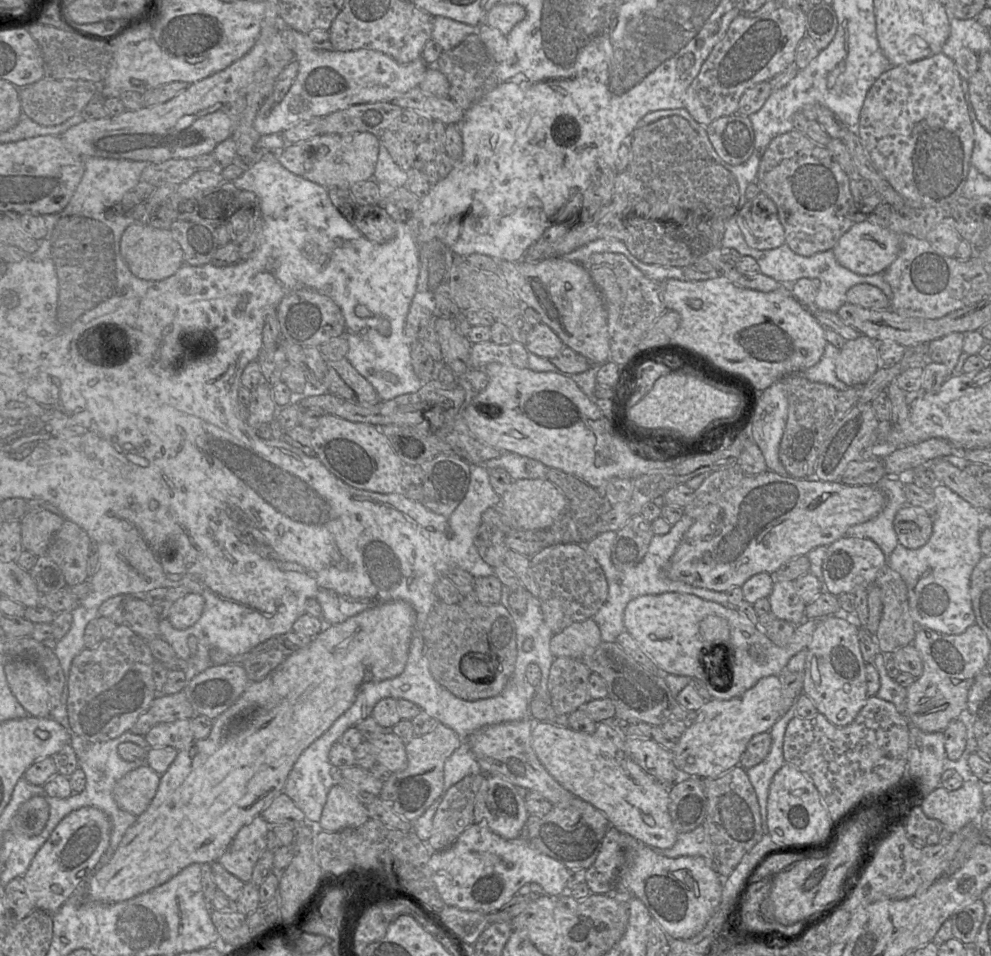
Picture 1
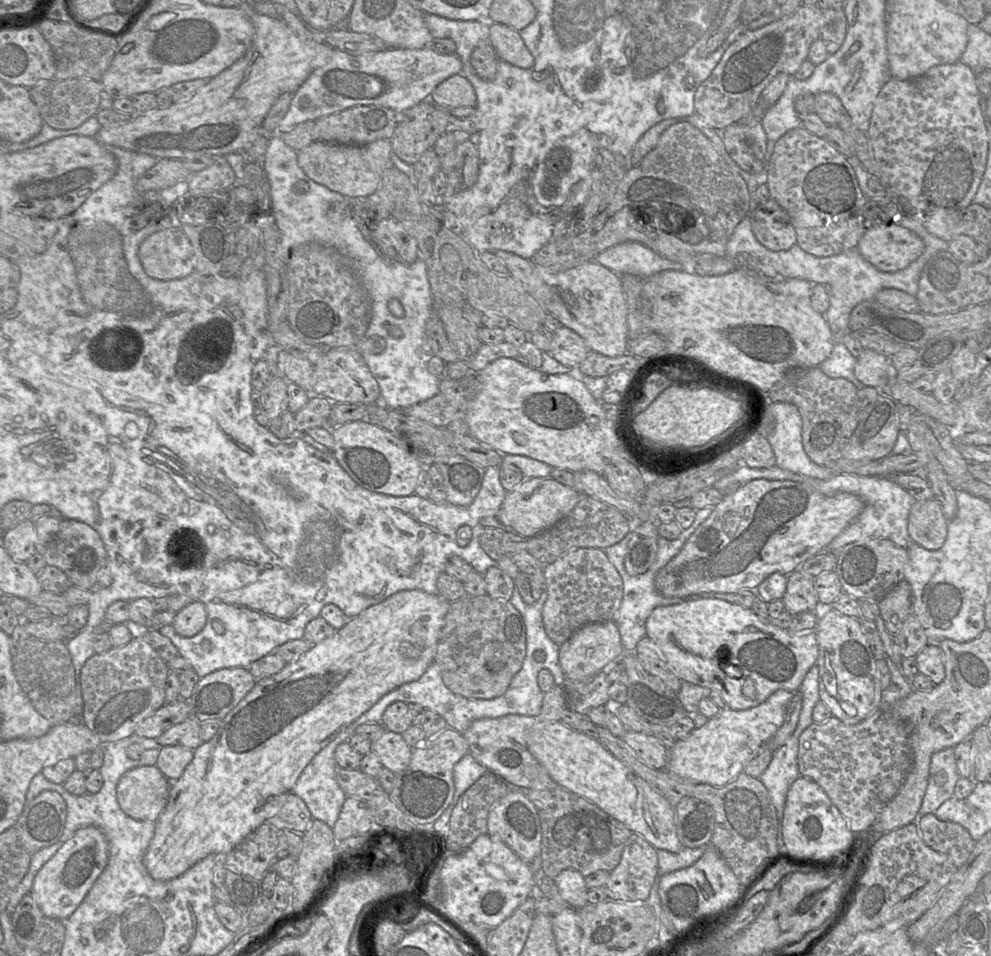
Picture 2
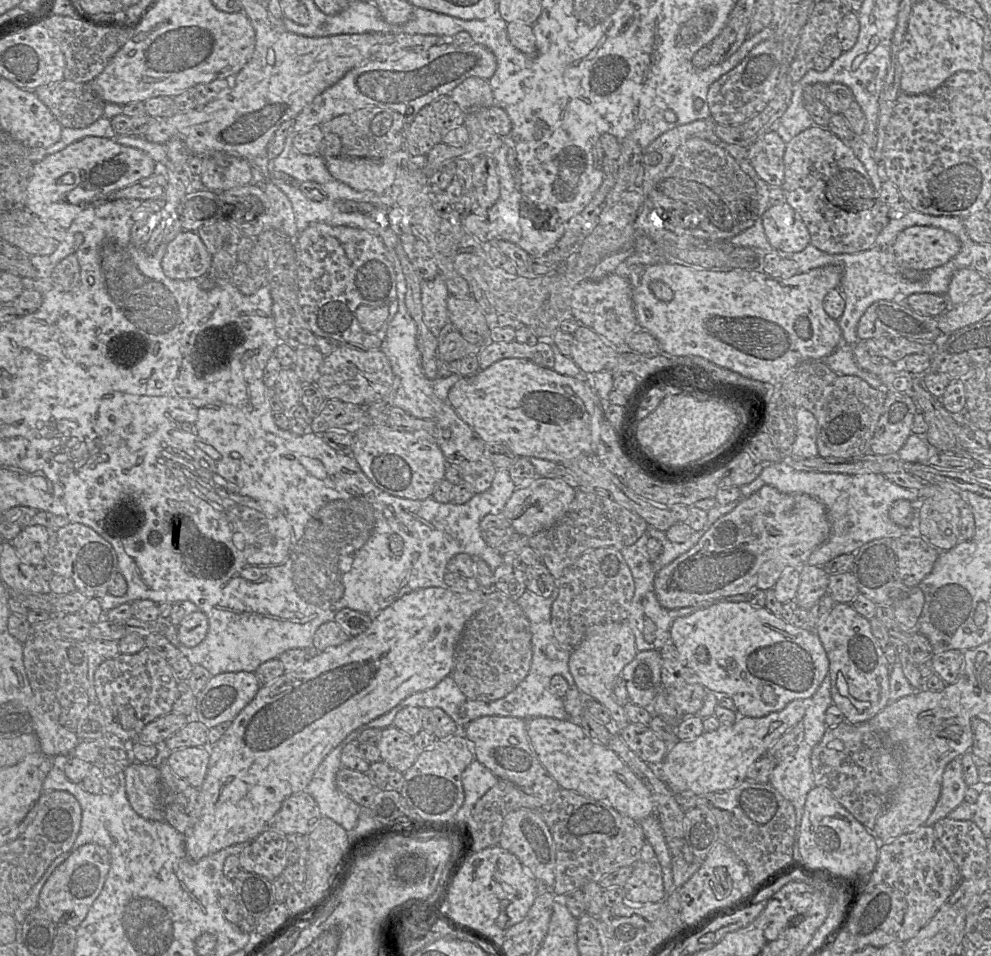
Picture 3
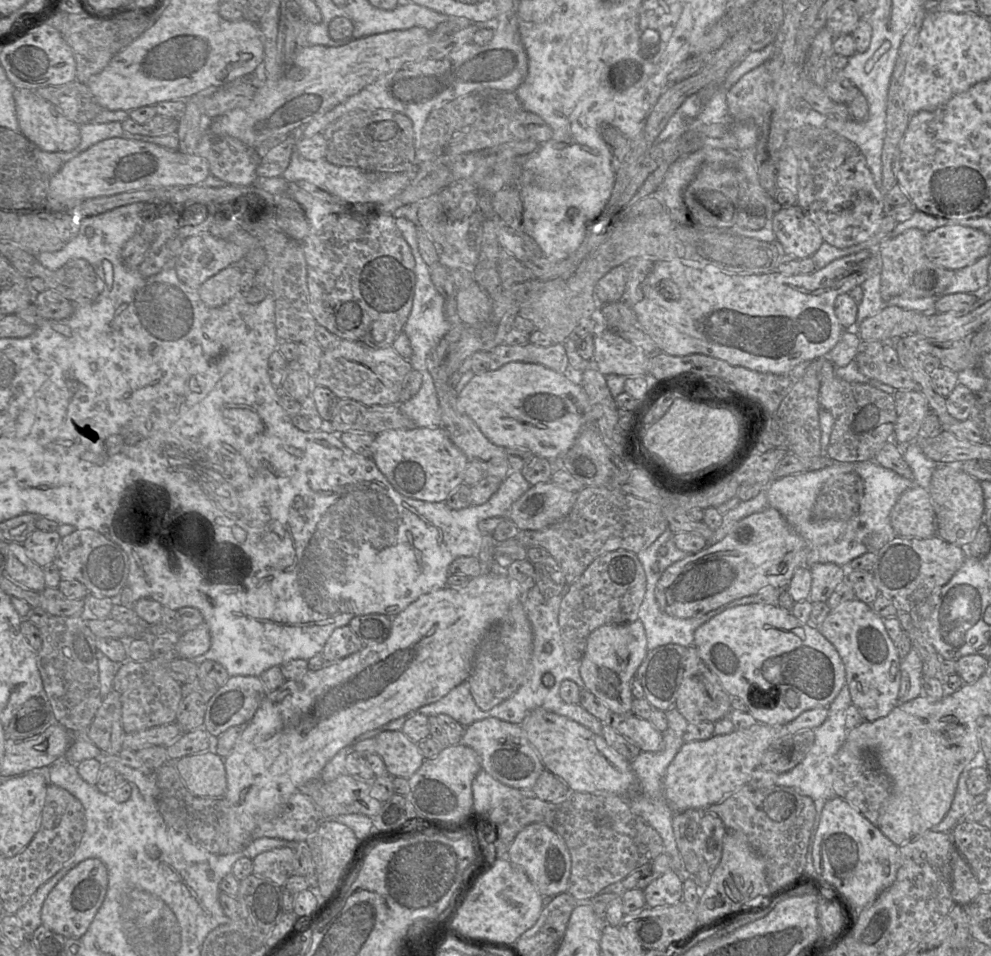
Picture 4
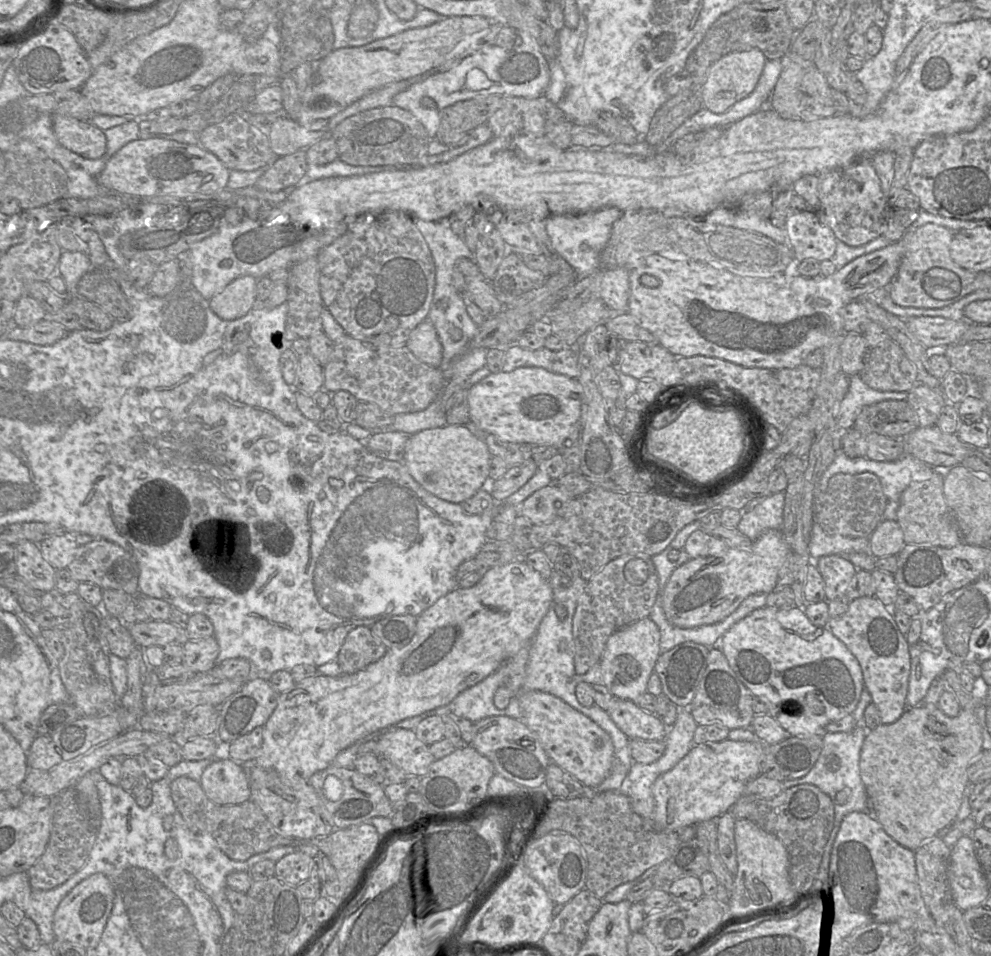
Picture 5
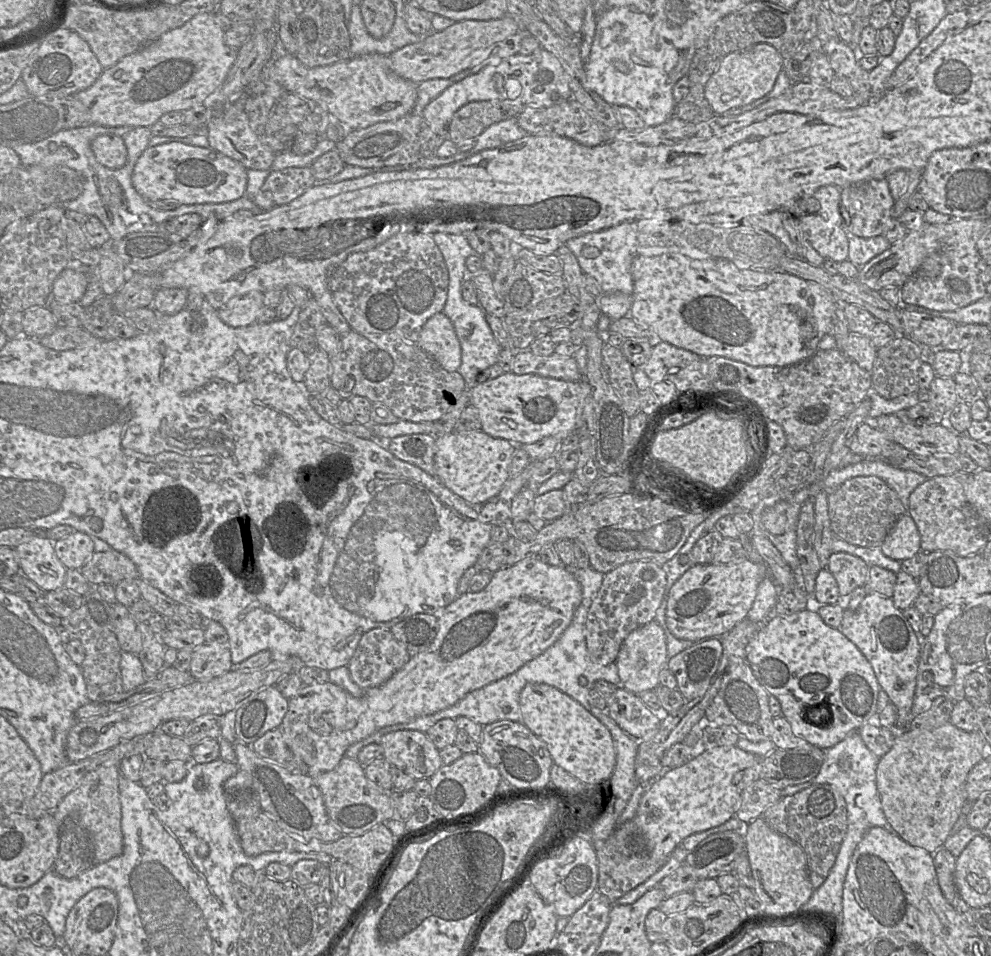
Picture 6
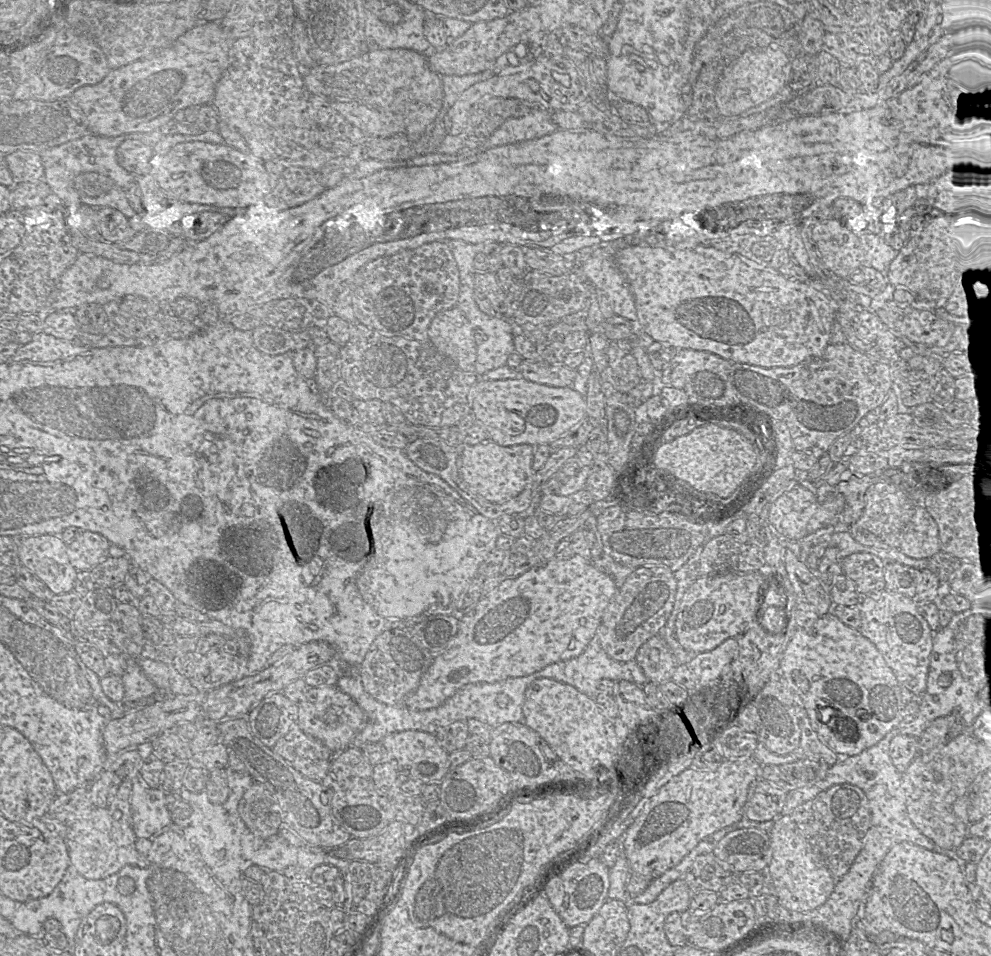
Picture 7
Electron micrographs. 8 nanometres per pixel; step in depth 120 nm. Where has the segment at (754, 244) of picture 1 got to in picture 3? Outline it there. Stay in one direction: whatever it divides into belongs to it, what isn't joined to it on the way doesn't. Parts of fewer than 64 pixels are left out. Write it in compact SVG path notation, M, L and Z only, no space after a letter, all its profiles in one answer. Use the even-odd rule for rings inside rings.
M789 204L769 207L761 220L769 243L778 253L798 253L810 245L811 237L805 223Z

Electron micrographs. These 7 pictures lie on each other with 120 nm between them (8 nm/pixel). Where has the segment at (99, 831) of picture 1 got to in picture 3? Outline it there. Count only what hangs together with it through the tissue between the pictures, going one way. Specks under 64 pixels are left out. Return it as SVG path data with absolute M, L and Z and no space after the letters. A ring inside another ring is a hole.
M88 843L71 852L50 875L42 887L38 907L56 925L77 928L86 918L90 907L99 896L110 869L110 854L98 844Z

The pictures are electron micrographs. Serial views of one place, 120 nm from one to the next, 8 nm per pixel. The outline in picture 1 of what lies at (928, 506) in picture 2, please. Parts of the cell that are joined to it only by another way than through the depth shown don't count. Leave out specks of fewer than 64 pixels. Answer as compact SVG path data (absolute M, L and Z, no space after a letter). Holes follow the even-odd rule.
M907 504L897 512L894 518L894 529L899 544L909 549L917 549L930 539L933 520L922 508Z

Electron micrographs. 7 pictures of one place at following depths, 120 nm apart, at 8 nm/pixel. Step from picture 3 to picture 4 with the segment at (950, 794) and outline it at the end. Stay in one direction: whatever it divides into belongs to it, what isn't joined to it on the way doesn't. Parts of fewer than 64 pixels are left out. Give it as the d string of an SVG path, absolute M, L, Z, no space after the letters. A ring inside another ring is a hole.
M964 770L957 783L951 807L943 820L931 830L934 832L950 833L950 831L970 812L974 796L968 792L968 771Z

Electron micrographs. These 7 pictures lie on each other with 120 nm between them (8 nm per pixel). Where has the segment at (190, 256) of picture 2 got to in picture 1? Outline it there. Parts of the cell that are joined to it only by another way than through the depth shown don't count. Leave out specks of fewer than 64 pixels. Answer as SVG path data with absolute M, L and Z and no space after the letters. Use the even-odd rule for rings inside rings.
M138 222L126 228L121 237L119 249L130 271L142 280L163 280L172 276L185 263L183 250L169 229L156 228Z

